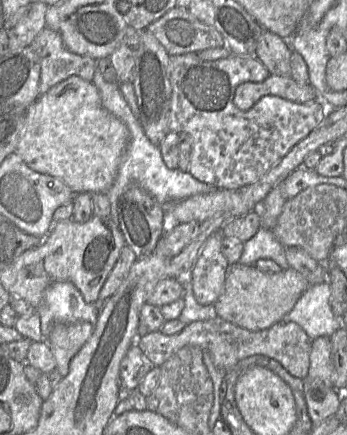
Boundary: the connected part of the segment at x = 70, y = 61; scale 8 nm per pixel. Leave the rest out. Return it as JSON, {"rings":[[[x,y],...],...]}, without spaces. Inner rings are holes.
{"rings":[[[45,27],[30,46],[40,59],[40,95],[70,76],[93,80],[96,60],[69,51],[59,32]]]}

